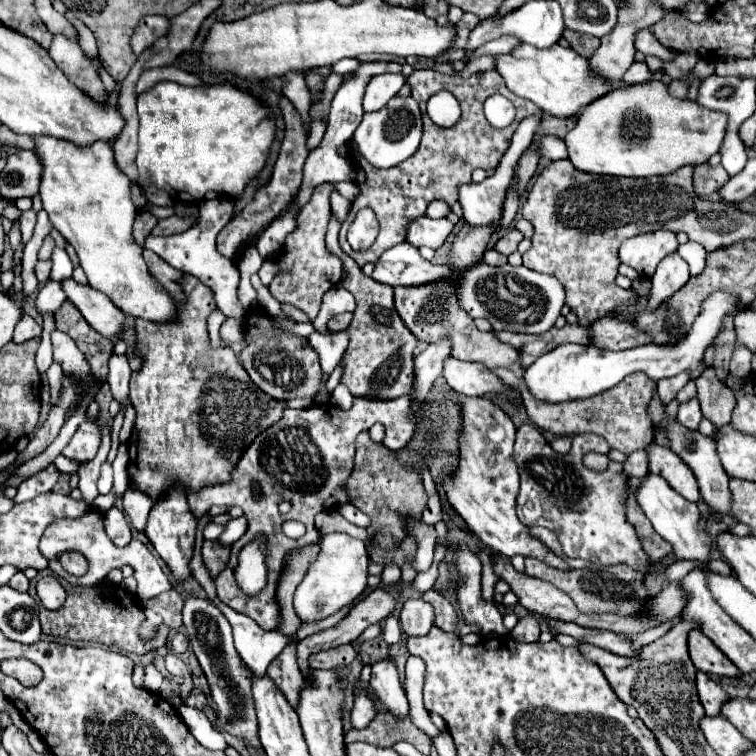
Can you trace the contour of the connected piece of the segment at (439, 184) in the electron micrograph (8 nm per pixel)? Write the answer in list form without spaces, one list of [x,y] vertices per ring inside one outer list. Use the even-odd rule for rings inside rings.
[[[417,70],[413,72],[407,80],[407,86],[411,88],[411,96],[415,98],[415,102],[419,104],[419,108],[423,110],[423,138],[421,144],[417,148],[417,152],[407,158],[405,162],[401,162],[399,166],[387,168],[387,170],[379,170],[373,166],[367,166],[367,162],[363,162],[359,158],[359,154],[355,154],[355,148],[349,146],[349,160],[355,166],[357,172],[357,186],[361,188],[361,196],[353,202],[353,208],[349,212],[349,216],[343,222],[339,233],[339,243],[343,252],[351,256],[357,264],[365,266],[367,262],[377,262],[379,256],[389,250],[395,244],[401,244],[405,240],[405,228],[407,222],[411,222],[417,216],[425,214],[425,208],[431,200],[445,200],[449,206],[453,206],[457,202],[457,194],[455,194],[455,184],[459,182],[469,182],[469,176],[475,168],[495,168],[503,154],[507,152],[509,144],[511,144],[511,136],[517,130],[519,122],[529,116],[529,114],[537,114],[539,108],[525,98],[515,98],[515,94],[511,94],[503,82],[503,78],[499,78],[499,74],[495,70],[489,72],[475,72],[473,76],[469,76],[467,80],[457,78],[457,76],[443,76],[435,70]],[[439,90],[449,90],[457,96],[457,100],[461,102],[461,118],[455,126],[451,128],[441,128],[437,124],[431,122],[431,118],[425,114],[425,104],[427,98],[433,96]],[[491,94],[503,94],[505,98],[509,98],[515,108],[517,108],[517,118],[507,126],[507,128],[493,128],[485,114],[483,114],[483,102],[487,96]],[[359,208],[373,208],[373,212],[377,214],[377,220],[381,224],[379,236],[375,240],[375,244],[367,250],[367,252],[355,252],[351,248],[347,240],[347,232],[349,226],[355,220],[355,214]]]

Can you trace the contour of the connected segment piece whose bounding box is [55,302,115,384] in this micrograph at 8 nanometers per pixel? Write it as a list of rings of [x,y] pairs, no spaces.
[[[63,302],[63,306],[55,312],[55,328],[75,340],[77,348],[85,354],[85,360],[91,366],[91,376],[103,384],[107,380],[107,362],[113,354],[115,338],[105,338],[95,332],[71,302]]]

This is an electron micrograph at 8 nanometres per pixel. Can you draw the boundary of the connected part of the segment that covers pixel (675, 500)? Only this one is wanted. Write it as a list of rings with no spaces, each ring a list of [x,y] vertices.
[[[645,474],[641,478],[637,488],[637,502],[645,516],[651,520],[657,534],[673,544],[673,552],[679,556],[679,560],[693,560],[697,566],[705,568],[709,562],[711,538],[705,532],[699,532],[699,508],[695,502],[689,502],[679,492],[671,490],[667,480],[659,474]]]

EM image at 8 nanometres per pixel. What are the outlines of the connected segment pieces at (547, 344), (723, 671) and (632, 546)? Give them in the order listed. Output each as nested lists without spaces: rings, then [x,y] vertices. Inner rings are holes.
[[[565,324],[563,328],[551,328],[549,332],[539,334],[539,336],[513,334],[513,332],[503,332],[503,330],[495,332],[495,336],[519,352],[519,362],[523,368],[533,364],[541,354],[547,354],[549,350],[561,344],[569,344],[569,342],[587,344],[589,342],[589,330],[579,324],[577,326]]]
[[[701,630],[689,632],[689,656],[693,664],[707,674],[741,676],[739,668],[733,666],[733,662]]]
[[[537,426],[519,428],[519,432],[515,436],[515,450],[513,450],[513,458],[521,472],[519,520],[525,522],[525,526],[529,526],[529,528],[545,526],[545,528],[557,532],[557,538],[563,544],[563,552],[569,558],[583,558],[583,560],[589,560],[593,564],[603,564],[603,566],[629,564],[633,568],[651,572],[653,568],[649,568],[649,558],[641,550],[637,534],[625,518],[625,482],[627,482],[627,478],[621,472],[623,466],[619,462],[611,462],[609,470],[605,470],[601,474],[587,470],[581,462],[581,456],[589,450],[587,444],[603,444],[603,454],[609,452],[609,446],[607,446],[607,442],[603,442],[603,438],[593,436],[593,434],[583,434],[583,436],[575,436],[571,452],[561,456],[551,448],[551,444],[543,438],[543,434],[539,432]]]

